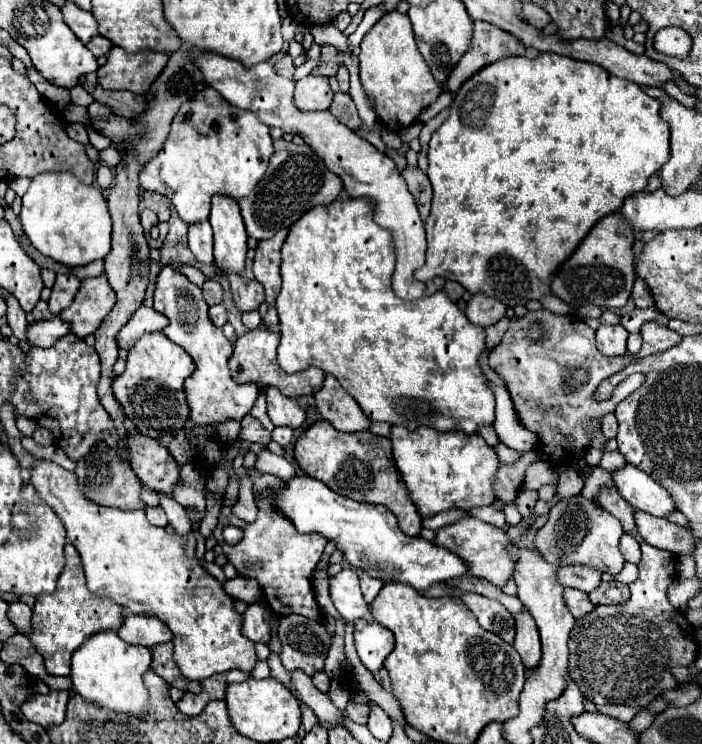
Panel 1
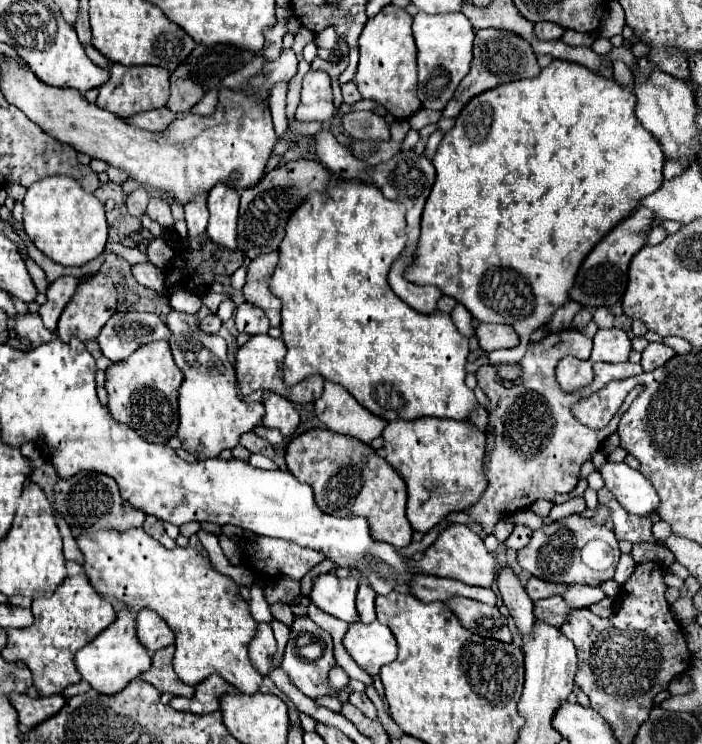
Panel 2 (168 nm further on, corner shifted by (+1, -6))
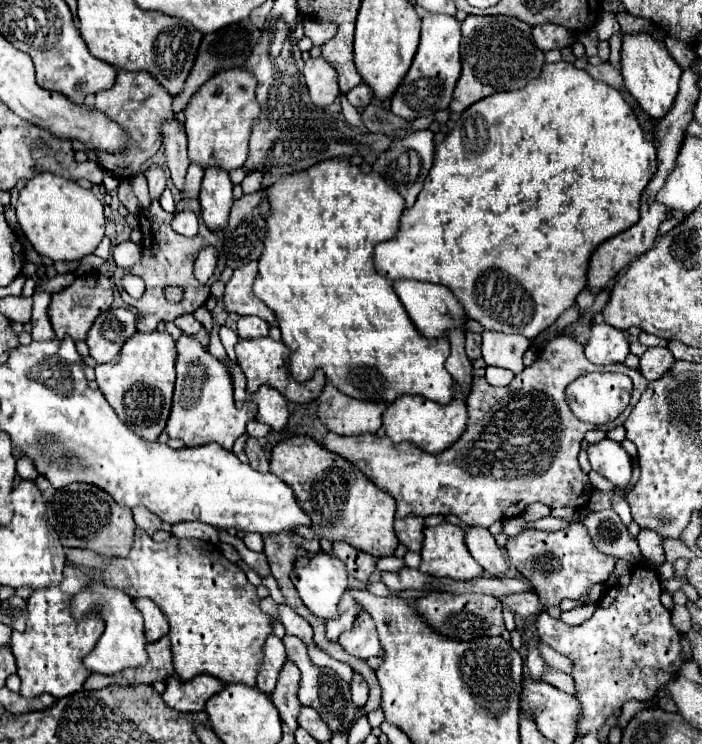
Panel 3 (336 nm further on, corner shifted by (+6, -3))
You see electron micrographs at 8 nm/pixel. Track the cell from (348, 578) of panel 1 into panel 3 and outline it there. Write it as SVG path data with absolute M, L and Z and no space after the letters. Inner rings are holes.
M318 554L306 566L294 568L290 578L304 606L314 616L322 620L338 616L338 602L348 588L348 574L342 560Z

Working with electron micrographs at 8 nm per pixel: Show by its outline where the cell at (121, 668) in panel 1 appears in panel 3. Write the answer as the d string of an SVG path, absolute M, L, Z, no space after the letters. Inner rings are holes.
M92 582L86 588L82 588L76 598L72 598L70 608L72 608L70 612L74 618L82 618L84 614L96 610L96 612L100 612L100 616L104 618L104 624L106 624L100 642L96 642L94 650L84 658L84 666L90 672L118 674L124 668L136 668L136 666L146 664L146 650L144 650L146 638L144 638L142 616L136 610L132 598L128 598L122 590L110 588L104 582Z

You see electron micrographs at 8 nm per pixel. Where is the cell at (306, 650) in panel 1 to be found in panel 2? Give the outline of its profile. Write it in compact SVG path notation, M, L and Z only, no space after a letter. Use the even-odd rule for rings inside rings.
M295 615L295 619L291 623L291 637L287 641L285 655L281 661L281 667L291 677L293 685L311 699L321 697L321 695L335 695L335 691L329 689L329 683L327 683L327 673L333 665L335 665L335 657L333 657L331 635L327 631L319 629L307 615L301 615L301 617Z

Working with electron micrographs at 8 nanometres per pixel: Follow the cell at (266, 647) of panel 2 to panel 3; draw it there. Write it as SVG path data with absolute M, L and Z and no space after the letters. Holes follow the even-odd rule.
M274 634L268 636L268 640L264 644L264 664L260 668L258 682L256 682L256 688L260 692L270 694L274 690L278 674L280 674L284 662L286 662L286 650L284 650L282 640L276 638Z

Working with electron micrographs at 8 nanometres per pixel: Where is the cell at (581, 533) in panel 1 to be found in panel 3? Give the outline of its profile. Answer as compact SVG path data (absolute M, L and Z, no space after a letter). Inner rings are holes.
M572 522L558 532L524 530L522 534L508 538L506 556L514 568L530 580L544 608L558 606L564 598L582 598L594 584L604 584L616 566L616 558L604 556L592 548L592 540L588 540L588 532L580 522Z

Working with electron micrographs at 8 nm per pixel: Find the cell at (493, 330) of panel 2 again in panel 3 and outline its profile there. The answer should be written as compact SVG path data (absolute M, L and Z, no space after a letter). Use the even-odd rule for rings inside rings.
M484 332L482 334L482 358L488 366L500 366L518 374L524 370L522 356L532 346L532 342L520 334L498 334Z

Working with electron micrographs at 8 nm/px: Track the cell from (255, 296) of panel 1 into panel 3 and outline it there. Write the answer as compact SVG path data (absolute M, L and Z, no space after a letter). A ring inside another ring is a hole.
M244 316L238 320L238 336L240 338L262 338L268 336L270 332L270 324L254 318L254 316Z

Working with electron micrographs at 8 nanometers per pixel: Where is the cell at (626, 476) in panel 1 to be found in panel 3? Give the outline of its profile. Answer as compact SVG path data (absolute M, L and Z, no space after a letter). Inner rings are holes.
M604 438L596 444L590 444L588 462L590 462L592 470L596 470L604 478L608 478L616 488L630 490L632 460L618 442Z

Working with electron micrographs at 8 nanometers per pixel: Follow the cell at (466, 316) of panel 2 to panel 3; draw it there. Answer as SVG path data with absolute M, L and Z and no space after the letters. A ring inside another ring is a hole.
M468 332L468 334L466 334L466 354L468 354L470 362L474 362L474 360L478 360L478 358L482 356L480 346L482 346L482 336Z

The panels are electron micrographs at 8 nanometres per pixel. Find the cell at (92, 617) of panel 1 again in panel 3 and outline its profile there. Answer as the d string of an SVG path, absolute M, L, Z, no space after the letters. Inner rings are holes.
M74 566L64 568L64 580L58 586L36 590L28 600L28 626L22 634L12 634L10 648L16 658L18 676L22 680L20 696L40 696L50 694L56 698L80 692L90 670L84 668L84 656L94 648L102 636L104 622L92 612L80 620L70 614L70 600L80 588L88 586L90 578Z

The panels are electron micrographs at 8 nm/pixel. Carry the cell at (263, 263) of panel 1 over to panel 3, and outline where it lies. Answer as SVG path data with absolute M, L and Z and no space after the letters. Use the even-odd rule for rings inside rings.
M252 262L234 270L224 292L224 310L234 312L238 316L258 316L268 324L272 324L276 316L252 292L256 272L258 272L258 262Z

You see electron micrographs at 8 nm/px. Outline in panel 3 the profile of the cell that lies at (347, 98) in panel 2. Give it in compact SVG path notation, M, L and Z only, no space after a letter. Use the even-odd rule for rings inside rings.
M362 84L362 86L356 86L352 92L348 92L346 98L354 108L366 108L370 104L370 100L374 98L374 92L366 84Z

